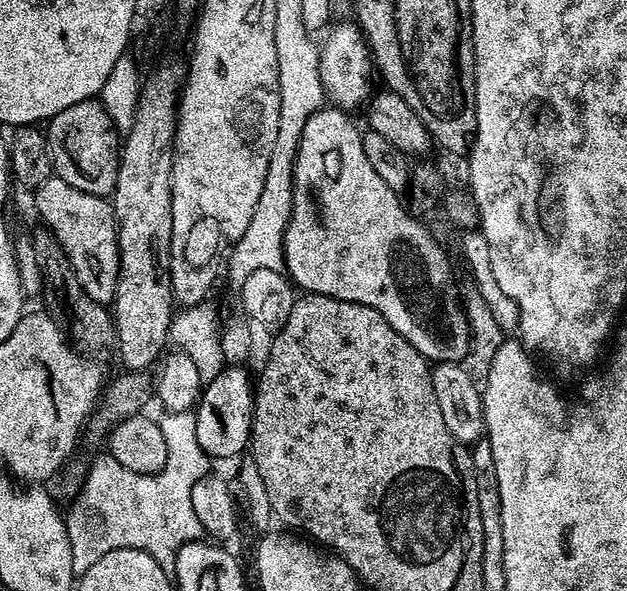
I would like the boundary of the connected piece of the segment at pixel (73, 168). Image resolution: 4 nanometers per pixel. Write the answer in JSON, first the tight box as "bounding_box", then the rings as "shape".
{"bounding_box":[45,98,121,198],"shape":[[[86,98],[84,102],[78,102],[65,108],[65,112],[57,112],[57,116],[53,116],[46,123],[45,133],[47,135],[47,147],[51,150],[55,165],[54,177],[65,180],[65,184],[69,184],[81,192],[89,192],[98,198],[114,195],[121,161],[121,134],[116,129],[109,112],[99,100]]]}

